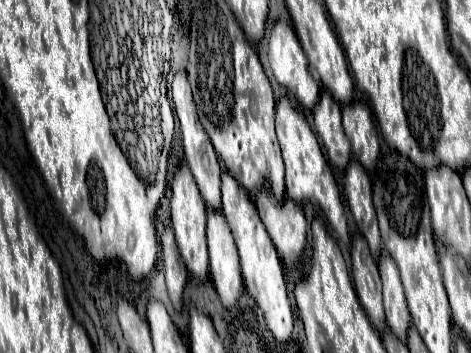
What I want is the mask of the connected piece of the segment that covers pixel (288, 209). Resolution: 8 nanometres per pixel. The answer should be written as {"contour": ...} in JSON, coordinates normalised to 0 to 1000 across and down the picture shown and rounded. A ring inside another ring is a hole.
{"contour":[[[567,544],[541,555],[541,584],[601,748],[635,742],[652,691],[652,629],[643,595],[609,561],[601,578],[584,578]]]}

